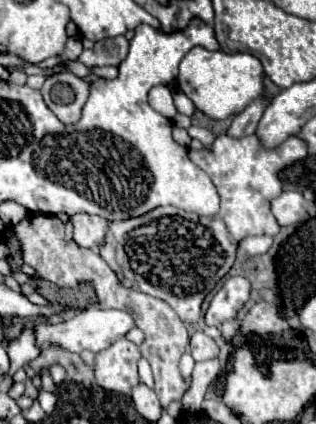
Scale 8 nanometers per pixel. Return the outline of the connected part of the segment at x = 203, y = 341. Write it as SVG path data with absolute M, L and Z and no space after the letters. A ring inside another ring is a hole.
M202 331L192 335L192 357L196 361L206 361L206 359L216 359L220 353L218 345L214 339L204 335Z

